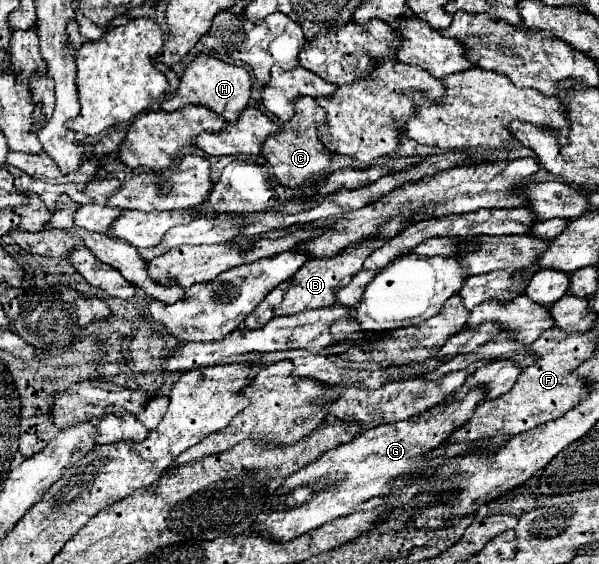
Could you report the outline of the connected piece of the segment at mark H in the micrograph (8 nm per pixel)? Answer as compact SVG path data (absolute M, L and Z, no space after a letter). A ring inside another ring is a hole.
M196 55L190 65L186 67L184 75L180 77L180 85L176 91L172 91L164 101L162 101L162 111L176 111L184 105L204 105L208 109L212 109L214 113L218 113L220 117L224 117L228 123L234 123L242 109L248 105L250 101L250 91L252 91L252 79L248 75L248 71L244 67L238 65L230 65L224 63L216 57L210 55Z

